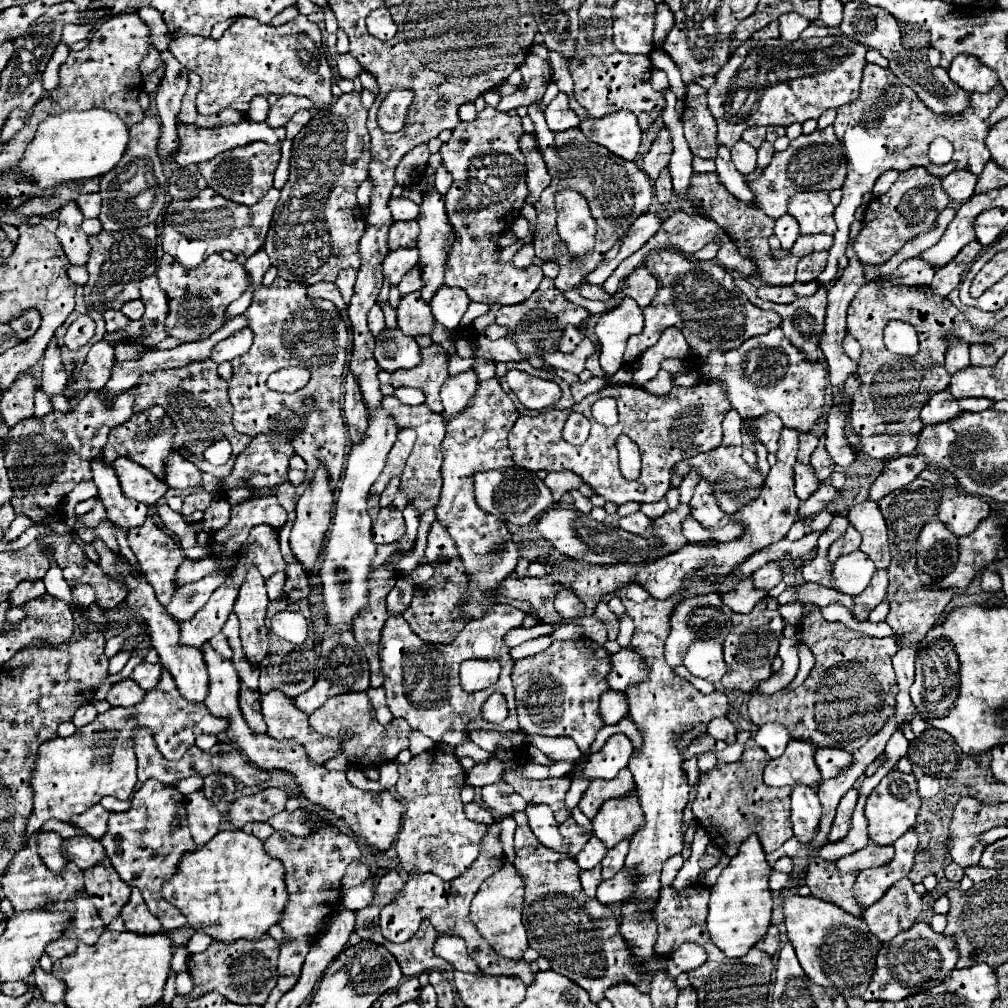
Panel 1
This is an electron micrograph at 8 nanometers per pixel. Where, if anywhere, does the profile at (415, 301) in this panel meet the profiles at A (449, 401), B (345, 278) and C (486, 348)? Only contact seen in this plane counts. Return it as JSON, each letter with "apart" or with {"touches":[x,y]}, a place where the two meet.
{"A":"apart","B":"apart","C":"apart"}

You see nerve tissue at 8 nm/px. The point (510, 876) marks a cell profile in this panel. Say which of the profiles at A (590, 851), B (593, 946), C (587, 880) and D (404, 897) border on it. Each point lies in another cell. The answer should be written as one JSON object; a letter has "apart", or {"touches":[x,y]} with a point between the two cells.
{"A":"apart","B":{"touches":[523,902]},"C":"apart","D":{"touches":[476,926]}}

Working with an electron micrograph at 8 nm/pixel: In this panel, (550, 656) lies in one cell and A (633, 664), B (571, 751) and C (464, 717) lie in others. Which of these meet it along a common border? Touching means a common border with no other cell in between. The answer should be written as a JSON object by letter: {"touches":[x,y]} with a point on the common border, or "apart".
{"A":{"touches":[609,673]},"B":{"touches":[561,736]},"C":{"touches":[514,696]}}

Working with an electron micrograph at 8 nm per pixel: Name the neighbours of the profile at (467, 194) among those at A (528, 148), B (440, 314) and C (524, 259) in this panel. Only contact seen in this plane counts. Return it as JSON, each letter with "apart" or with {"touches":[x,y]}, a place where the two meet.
{"A":{"touches":[525,165]},"B":{"touches":[461,288]},"C":{"touches":[520,268]}}

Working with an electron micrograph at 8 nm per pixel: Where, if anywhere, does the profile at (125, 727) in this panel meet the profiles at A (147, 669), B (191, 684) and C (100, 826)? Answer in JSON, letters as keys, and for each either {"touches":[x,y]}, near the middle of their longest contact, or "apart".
{"A":{"touches":[158,681]},"B":{"touches":[178,688]},"C":{"touches":[83,811]}}

